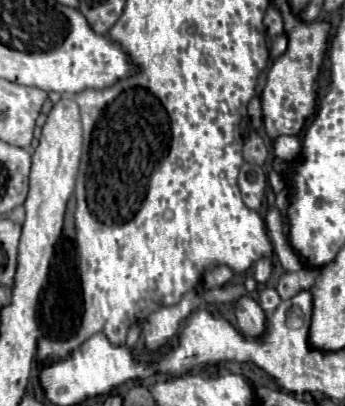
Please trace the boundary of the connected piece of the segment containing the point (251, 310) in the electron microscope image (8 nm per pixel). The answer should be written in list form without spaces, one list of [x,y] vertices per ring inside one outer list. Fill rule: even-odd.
[[[242,296],[242,298],[234,300],[234,314],[236,314],[236,320],[238,320],[238,328],[246,336],[256,338],[256,336],[260,336],[264,332],[266,314],[258,306],[258,302],[252,300],[250,296]]]

